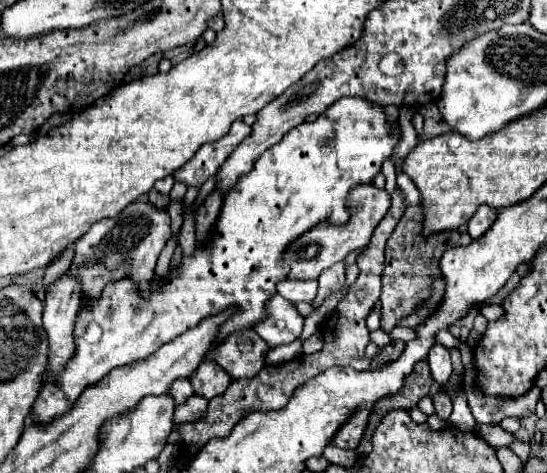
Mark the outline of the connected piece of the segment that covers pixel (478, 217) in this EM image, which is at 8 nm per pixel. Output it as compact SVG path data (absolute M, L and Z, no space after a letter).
M479 206L479 210L473 214L473 218L469 220L469 236L471 238L479 238L479 236L483 236L489 228L491 228L491 224L495 222L495 218L497 218L497 210L495 208L491 208L491 206Z

